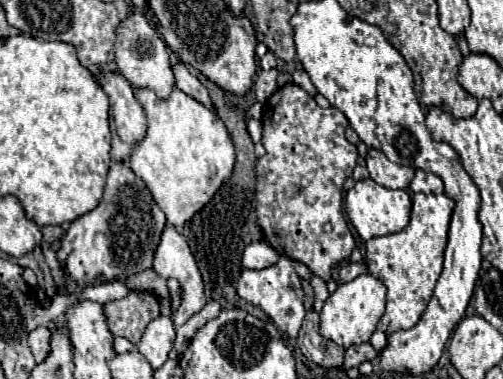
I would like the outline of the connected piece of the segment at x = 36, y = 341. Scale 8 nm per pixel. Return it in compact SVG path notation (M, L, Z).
M37 327L29 333L29 349L37 363L45 361L45 357L51 353L51 331L47 327Z

